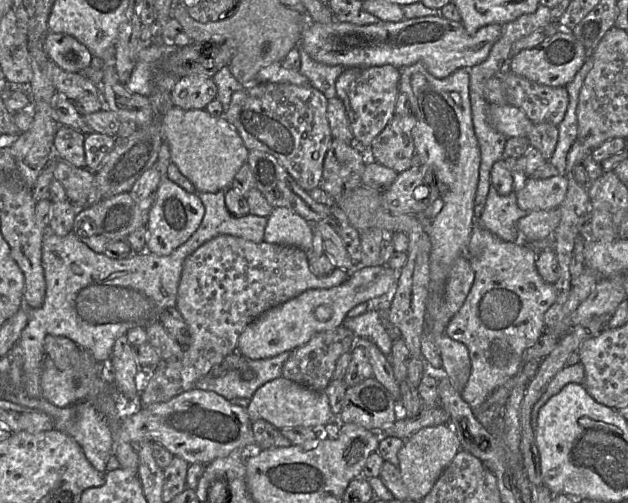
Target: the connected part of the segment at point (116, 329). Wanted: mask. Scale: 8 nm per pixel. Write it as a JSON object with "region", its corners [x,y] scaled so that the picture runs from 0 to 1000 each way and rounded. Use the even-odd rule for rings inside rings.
{"region":[[[358,380],[342,384],[317,382],[315,392],[325,412],[325,429],[306,469],[266,509],[242,503],[209,505],[201,515],[177,515],[164,503],[151,503],[113,459],[96,471],[75,453],[67,473],[65,523],[73,563],[72,594],[65,610],[45,614],[45,638],[35,656],[29,686],[37,696],[40,779],[48,789],[67,789],[64,748],[73,708],[70,674],[76,666],[104,670],[116,678],[127,696],[140,700],[154,720],[172,726],[183,678],[212,652],[234,652],[253,638],[255,626],[268,612],[280,612],[282,579],[295,515],[326,481],[350,469],[368,467],[403,483],[420,479],[424,431],[395,423],[387,431],[369,429],[358,410]]]}

